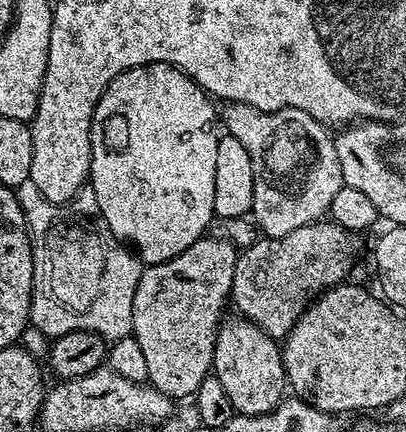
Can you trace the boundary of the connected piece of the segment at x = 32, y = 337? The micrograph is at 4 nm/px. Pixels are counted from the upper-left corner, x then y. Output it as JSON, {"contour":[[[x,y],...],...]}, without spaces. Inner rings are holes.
{"contour":[[[31,180],[18,186],[16,192],[25,213],[25,224],[29,228],[29,243],[33,249],[33,287],[29,309],[31,324],[21,333],[19,339],[21,349],[26,350],[33,358],[41,360],[49,353],[50,341],[67,332],[86,330],[104,338],[106,343],[130,337],[133,333],[135,288],[139,288],[143,263],[107,228],[99,212],[99,200],[95,200],[92,186],[86,184],[70,202],[63,204],[48,202]]]}

